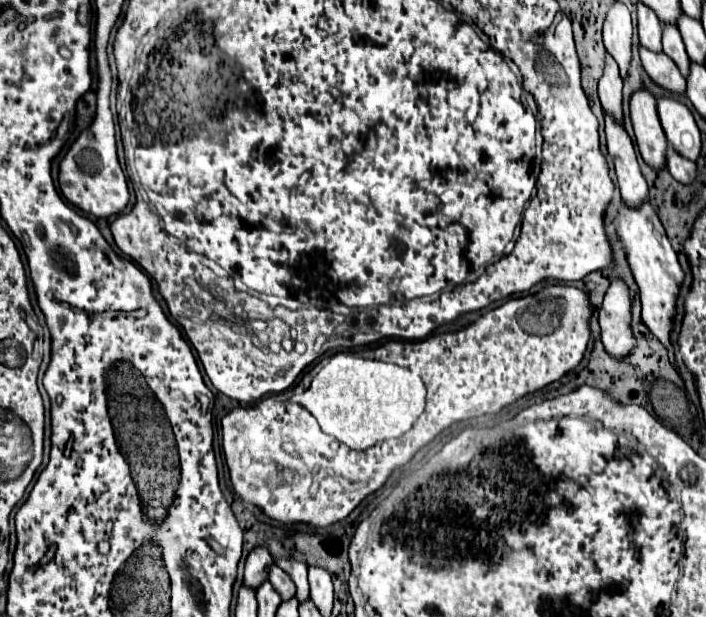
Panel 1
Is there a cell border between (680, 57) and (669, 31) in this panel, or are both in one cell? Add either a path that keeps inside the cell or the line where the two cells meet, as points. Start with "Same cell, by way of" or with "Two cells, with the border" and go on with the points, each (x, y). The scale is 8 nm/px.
Same cell, by way of (678, 44)

